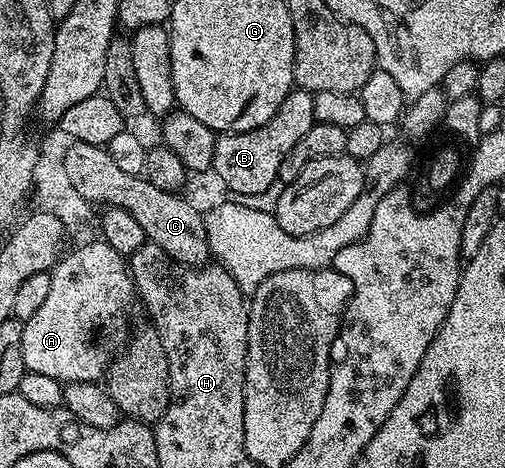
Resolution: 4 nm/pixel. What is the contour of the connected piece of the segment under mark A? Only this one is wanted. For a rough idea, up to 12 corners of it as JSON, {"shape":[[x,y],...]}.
{"shape":[[64,251],[23,321],[27,371],[102,381],[129,339],[128,261]]}

